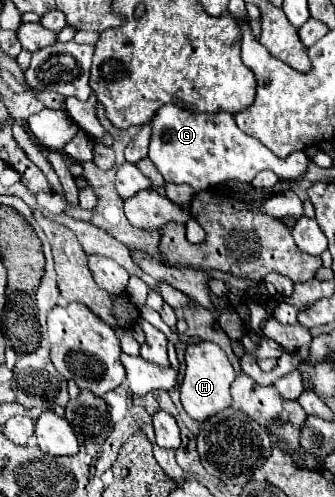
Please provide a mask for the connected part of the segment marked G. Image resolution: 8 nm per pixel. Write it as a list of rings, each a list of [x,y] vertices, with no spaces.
[[[164,104],[152,118],[148,156],[166,182],[188,184],[196,192],[226,180],[248,184],[262,170],[272,170],[278,178],[298,178],[308,166],[308,156],[304,152],[294,152],[288,158],[274,156],[262,142],[244,134],[228,112],[196,114],[188,108],[180,108],[178,104]]]

